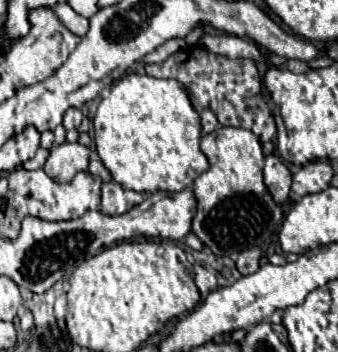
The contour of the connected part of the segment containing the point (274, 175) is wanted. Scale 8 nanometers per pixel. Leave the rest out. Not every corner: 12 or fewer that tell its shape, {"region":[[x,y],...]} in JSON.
{"region":[[275,154],[265,158],[263,176],[281,206],[291,192],[291,172]]}

